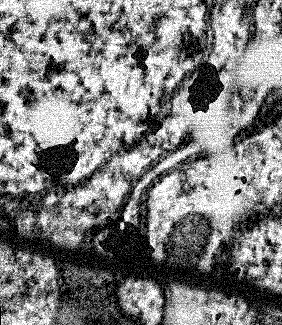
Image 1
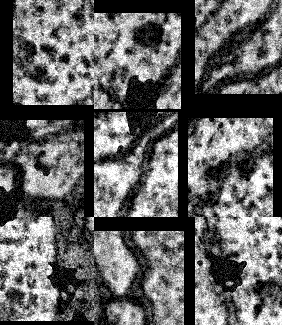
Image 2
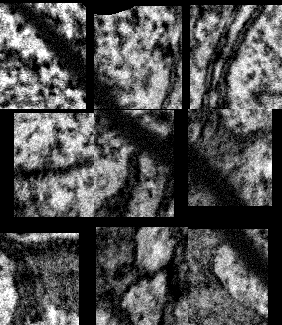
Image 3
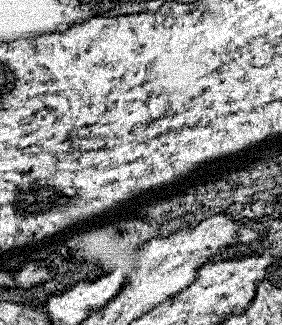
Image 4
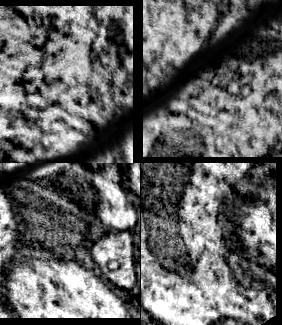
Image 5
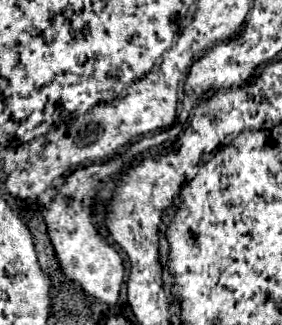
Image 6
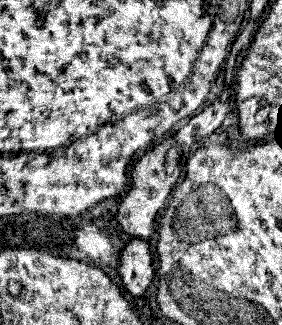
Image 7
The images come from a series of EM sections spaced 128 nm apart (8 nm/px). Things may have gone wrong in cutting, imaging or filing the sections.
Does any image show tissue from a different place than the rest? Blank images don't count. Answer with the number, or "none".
4

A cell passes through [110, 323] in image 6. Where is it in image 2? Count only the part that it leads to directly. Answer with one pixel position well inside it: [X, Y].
[126, 319]

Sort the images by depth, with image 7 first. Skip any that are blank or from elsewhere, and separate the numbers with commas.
7, 3, 5, 1, 2, 6

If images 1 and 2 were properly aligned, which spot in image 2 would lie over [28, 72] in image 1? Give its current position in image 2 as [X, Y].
[64, 8]

